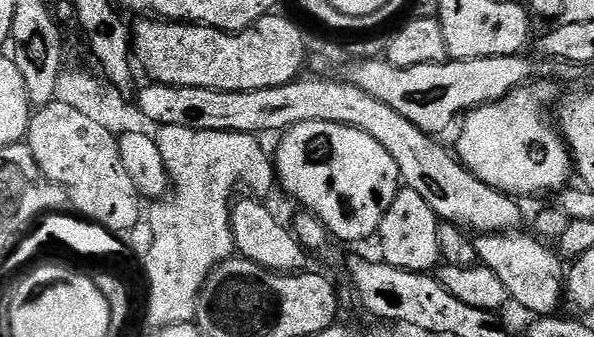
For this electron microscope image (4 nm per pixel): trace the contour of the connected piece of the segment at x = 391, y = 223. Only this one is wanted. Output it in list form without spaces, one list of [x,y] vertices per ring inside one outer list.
[[[401,186],[394,197],[394,205],[386,209],[386,217],[382,217],[382,225],[378,232],[380,251],[383,262],[403,271],[419,271],[432,273],[441,266],[440,246],[438,245],[438,229],[441,220],[436,218],[434,209],[426,205],[426,200],[414,189]]]

